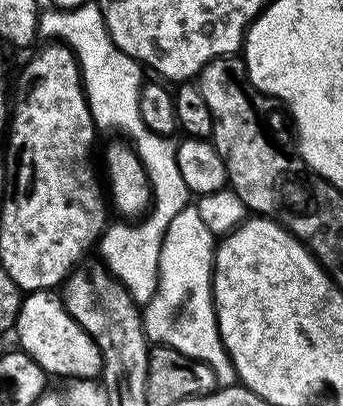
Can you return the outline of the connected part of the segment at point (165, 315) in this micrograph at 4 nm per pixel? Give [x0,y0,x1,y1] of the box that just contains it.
[142,207,236,387]

